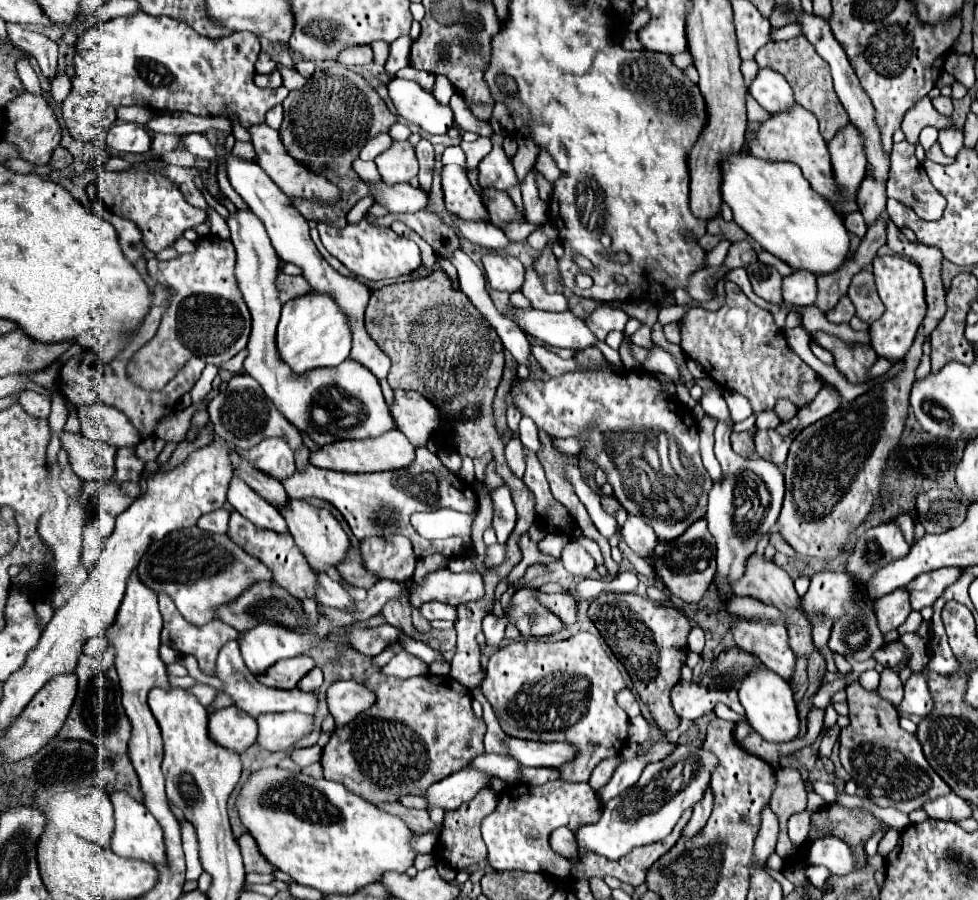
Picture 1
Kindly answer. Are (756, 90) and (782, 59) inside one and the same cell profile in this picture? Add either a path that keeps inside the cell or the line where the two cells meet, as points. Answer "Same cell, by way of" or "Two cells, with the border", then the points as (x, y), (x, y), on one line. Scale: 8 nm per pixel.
Two cells, with the border (759, 68), (771, 68), (784, 76), (786, 82), (789, 82), (792, 87), (793, 97), (797, 103)

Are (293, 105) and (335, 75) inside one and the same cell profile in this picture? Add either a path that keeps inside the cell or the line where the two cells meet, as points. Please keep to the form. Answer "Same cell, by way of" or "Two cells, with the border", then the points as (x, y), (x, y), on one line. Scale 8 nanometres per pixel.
Same cell, by way of (317, 97)

